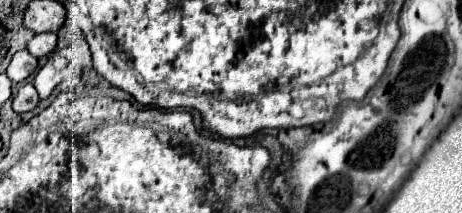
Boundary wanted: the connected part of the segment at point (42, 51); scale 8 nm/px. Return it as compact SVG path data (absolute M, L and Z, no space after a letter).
M54 32L36 34L36 36L28 42L28 52L30 52L32 56L36 56L36 58L48 56L54 48L56 48L56 34L54 34Z

